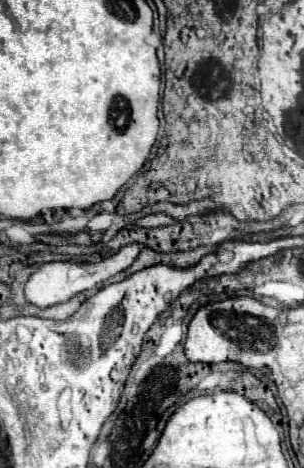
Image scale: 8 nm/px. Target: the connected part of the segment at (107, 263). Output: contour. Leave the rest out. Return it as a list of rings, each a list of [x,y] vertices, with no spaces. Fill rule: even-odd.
[[[127,244],[123,246],[117,254],[109,256],[107,260],[99,260],[95,264],[89,264],[89,262],[71,262],[71,260],[65,260],[65,262],[47,262],[43,266],[39,266],[35,270],[35,274],[29,276],[27,284],[25,284],[25,298],[39,306],[39,308],[47,308],[47,306],[53,306],[53,304],[59,304],[59,302],[65,302],[69,298],[73,298],[75,294],[79,292],[85,292],[89,288],[93,288],[95,284],[119,274],[121,270],[129,268],[133,264],[133,260],[137,258],[141,246],[139,244]]]

